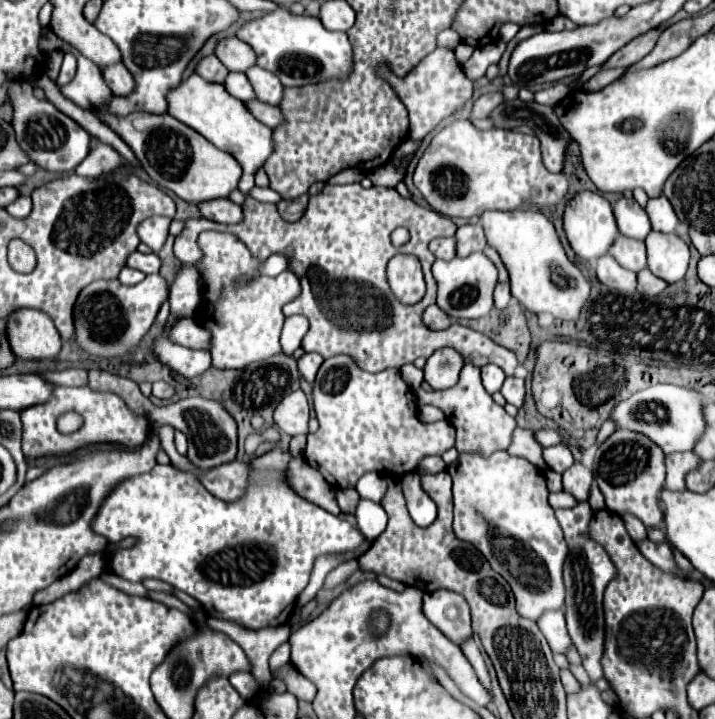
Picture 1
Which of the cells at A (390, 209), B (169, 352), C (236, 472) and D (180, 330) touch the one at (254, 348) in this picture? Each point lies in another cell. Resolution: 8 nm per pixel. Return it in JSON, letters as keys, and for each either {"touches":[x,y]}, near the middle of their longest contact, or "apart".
{"A":{"touches":[224,232]},"B":{"touches":[210,357]},"C":"apart","D":{"touches":[204,329]}}

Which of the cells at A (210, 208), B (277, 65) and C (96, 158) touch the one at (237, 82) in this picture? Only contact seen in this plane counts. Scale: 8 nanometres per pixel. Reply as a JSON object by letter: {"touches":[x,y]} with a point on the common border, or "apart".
{"A":"apart","B":"apart","C":"apart"}

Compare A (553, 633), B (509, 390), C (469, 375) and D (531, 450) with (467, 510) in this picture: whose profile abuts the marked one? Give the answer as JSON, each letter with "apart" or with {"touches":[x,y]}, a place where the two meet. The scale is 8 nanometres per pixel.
{"A":{"touches":[548,610]},"B":"apart","C":{"touches":[482,452]},"D":{"touches":[525,459]}}

